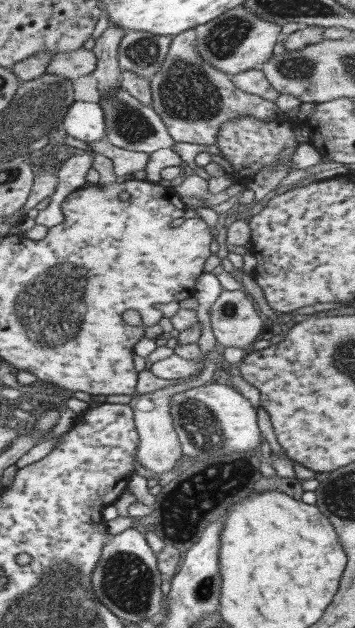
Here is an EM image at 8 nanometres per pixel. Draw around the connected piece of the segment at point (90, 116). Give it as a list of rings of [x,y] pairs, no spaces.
[[[73,102],[64,118],[67,135],[81,141],[101,141],[106,137],[106,117],[97,103]]]

